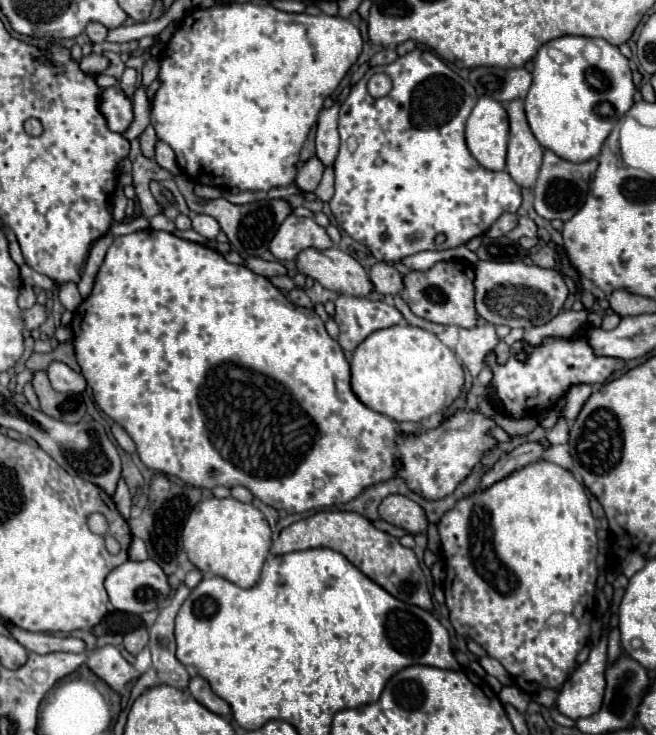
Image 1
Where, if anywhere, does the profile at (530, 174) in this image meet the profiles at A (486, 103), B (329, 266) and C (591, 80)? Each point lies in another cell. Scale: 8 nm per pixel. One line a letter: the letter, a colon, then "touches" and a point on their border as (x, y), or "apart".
A: touches (508, 135)
B: apart
C: touches (530, 127)

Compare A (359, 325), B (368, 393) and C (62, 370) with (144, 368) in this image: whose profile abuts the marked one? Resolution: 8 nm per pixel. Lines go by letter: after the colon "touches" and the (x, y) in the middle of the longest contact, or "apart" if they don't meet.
A: touches (339, 345)
B: touches (366, 405)
C: touches (84, 377)

